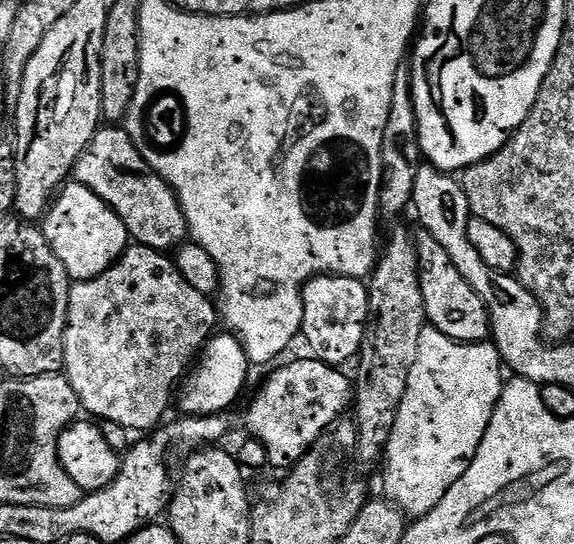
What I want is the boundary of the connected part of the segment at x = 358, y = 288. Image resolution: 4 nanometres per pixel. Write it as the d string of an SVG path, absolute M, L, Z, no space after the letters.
M319 275L310 279L303 286L303 326L301 339L307 342L307 347L314 358L320 359L331 367L342 368L356 358L363 350L363 339L367 335L367 320L371 310L371 292L368 284L361 279L351 279L348 275Z

